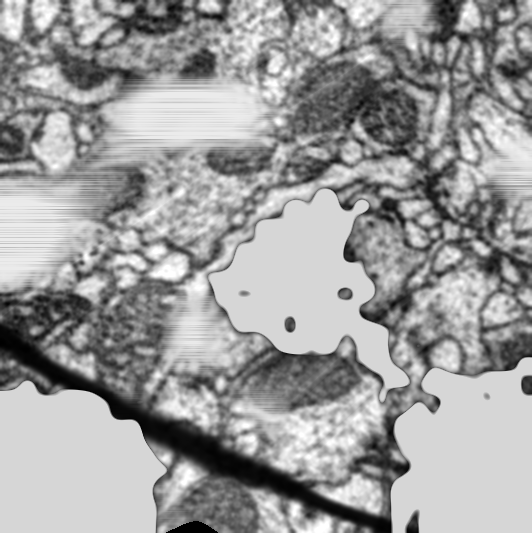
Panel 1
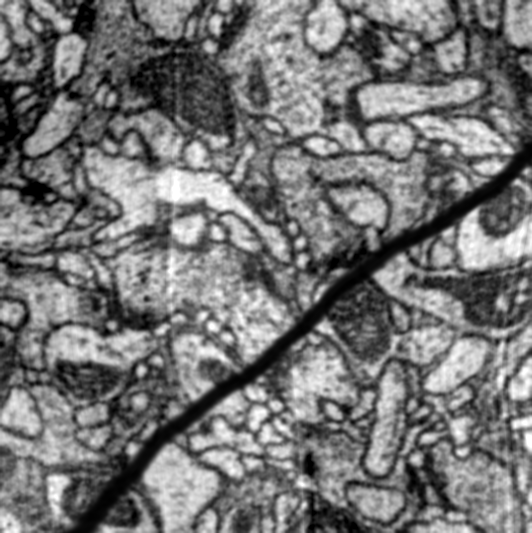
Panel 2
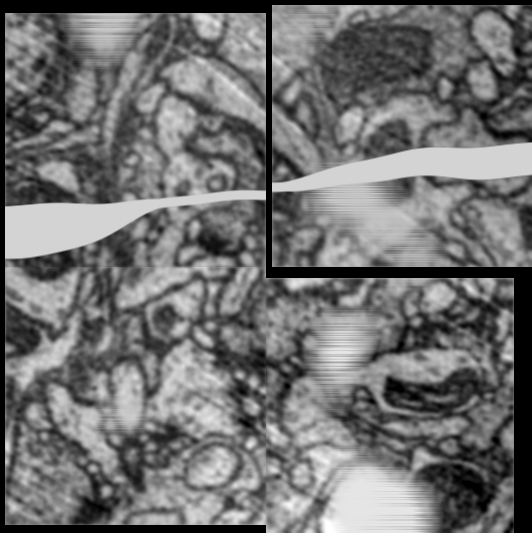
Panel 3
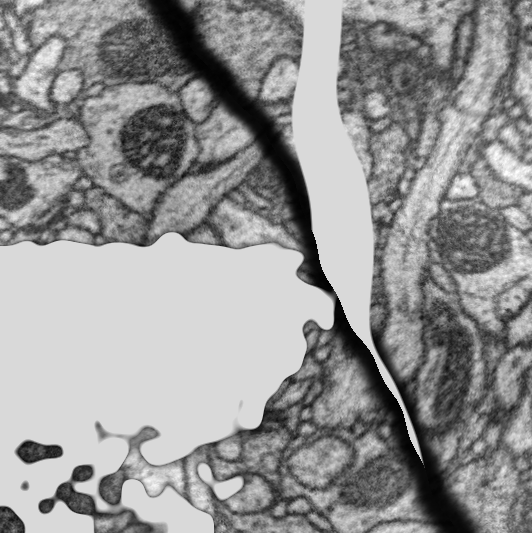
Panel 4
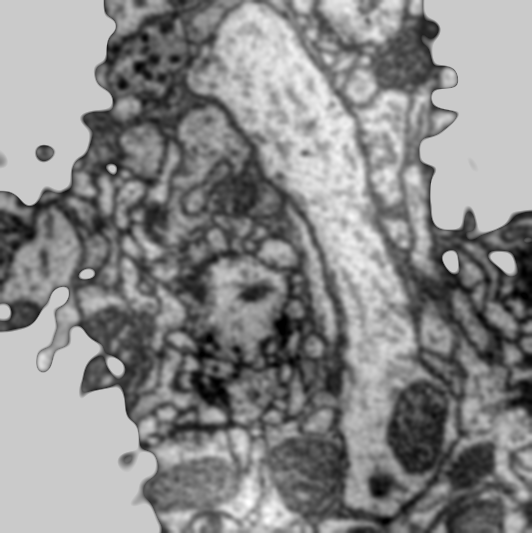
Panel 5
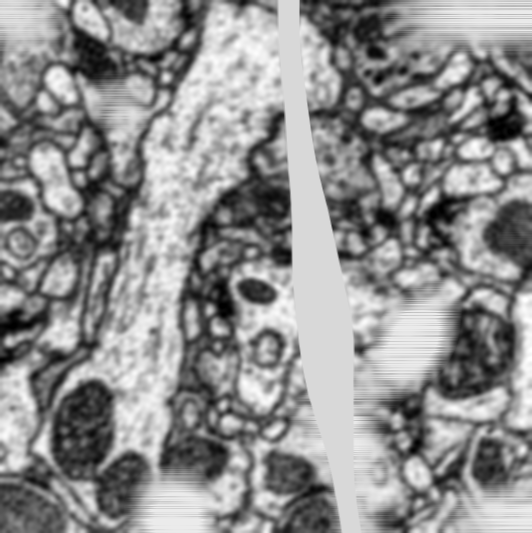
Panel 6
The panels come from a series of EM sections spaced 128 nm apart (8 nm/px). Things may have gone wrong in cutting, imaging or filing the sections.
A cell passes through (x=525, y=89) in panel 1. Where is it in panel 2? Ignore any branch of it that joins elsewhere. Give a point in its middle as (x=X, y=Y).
(x=21, y=90)

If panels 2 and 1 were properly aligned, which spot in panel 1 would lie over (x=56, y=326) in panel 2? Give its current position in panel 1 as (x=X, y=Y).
(x=458, y=327)

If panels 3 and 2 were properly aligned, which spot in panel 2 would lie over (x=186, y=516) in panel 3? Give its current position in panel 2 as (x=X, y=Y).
(x=339, y=485)

